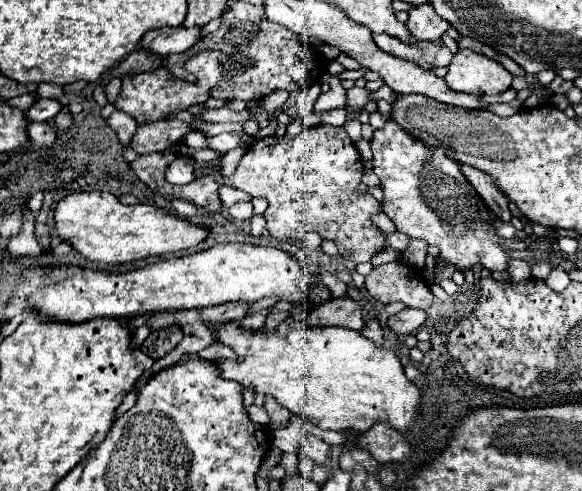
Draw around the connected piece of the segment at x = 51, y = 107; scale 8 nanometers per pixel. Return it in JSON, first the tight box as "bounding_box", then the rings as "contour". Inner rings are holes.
{"bounding_box":[26,99,62,121],"contour":[[[38,99],[28,111],[26,117],[28,121],[50,121],[52,117],[56,117],[60,113],[62,105],[56,99]]]}

